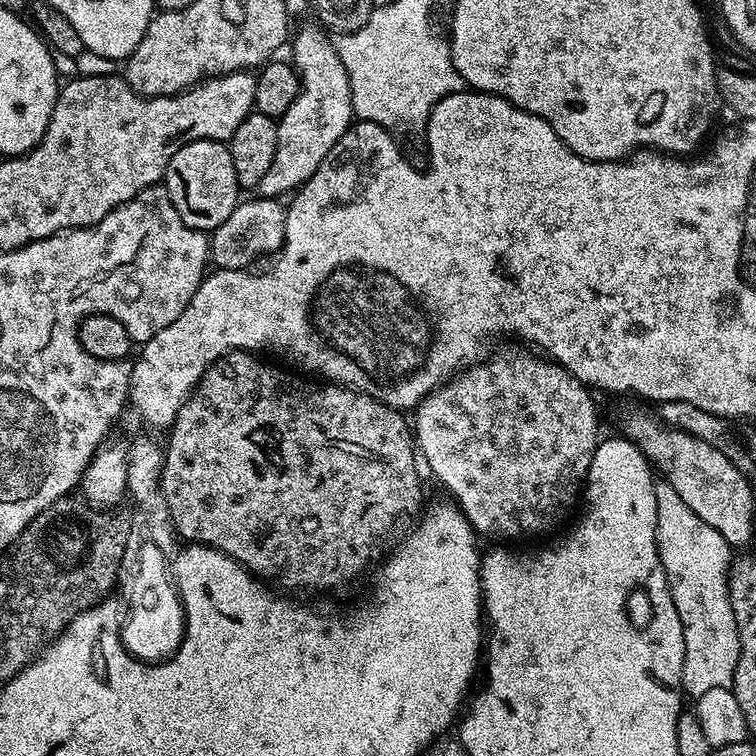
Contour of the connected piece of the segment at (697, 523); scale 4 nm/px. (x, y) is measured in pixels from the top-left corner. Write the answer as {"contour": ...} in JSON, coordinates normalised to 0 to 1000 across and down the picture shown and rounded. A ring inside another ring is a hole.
{"contour":[[[881,638],[868,642],[866,664],[870,668],[868,687],[868,720],[872,722],[872,738],[881,757],[882,772],[888,790],[892,791],[893,806],[903,828],[903,889],[902,902],[906,917],[915,923],[934,918],[938,913],[962,910],[970,899],[970,889],[975,884],[979,864],[975,823],[971,821],[970,802],[964,794],[963,758],[967,753],[968,725],[950,701],[944,701],[913,675],[892,648]]]}

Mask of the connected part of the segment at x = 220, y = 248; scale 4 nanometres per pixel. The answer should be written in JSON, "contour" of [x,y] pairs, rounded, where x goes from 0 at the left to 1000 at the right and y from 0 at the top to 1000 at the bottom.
{"contour":[[[335,262],[313,270],[310,283],[278,312],[278,344],[286,354],[327,356],[343,339],[358,340],[376,327],[377,271],[369,263]]]}

